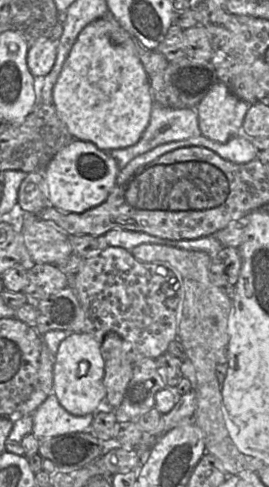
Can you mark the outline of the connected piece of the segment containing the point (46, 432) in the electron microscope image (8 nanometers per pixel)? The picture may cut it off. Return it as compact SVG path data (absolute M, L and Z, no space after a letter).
M51 393L33 413L32 434L41 440L68 433L91 433L94 416L70 414L60 405L56 395Z

